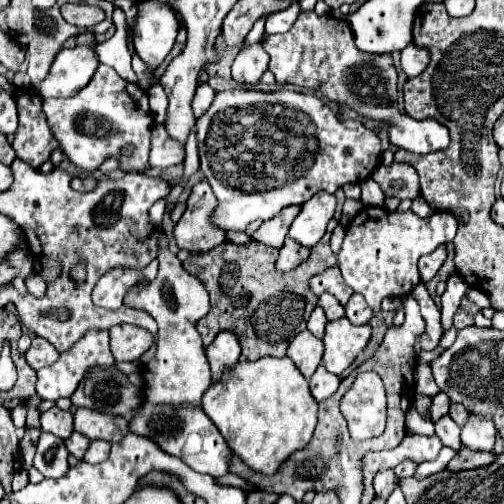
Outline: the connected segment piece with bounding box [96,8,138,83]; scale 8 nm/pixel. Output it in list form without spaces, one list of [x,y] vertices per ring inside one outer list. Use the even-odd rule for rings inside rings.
[[[116,8],[112,15],[113,23],[116,27],[114,37],[108,39],[106,43],[96,45],[96,55],[98,61],[104,65],[110,65],[124,81],[136,83],[138,77],[130,67],[130,51],[126,45],[126,17],[120,8]]]

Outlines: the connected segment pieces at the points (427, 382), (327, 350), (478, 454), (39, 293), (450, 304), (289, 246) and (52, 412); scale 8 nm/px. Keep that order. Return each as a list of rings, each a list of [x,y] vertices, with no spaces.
[[[424,363],[424,365],[416,365],[414,375],[416,375],[414,385],[416,385],[416,393],[418,393],[418,395],[434,397],[434,395],[440,391],[438,385],[434,385],[434,381],[432,381],[432,371],[428,369],[428,363]]]
[[[346,317],[328,321],[322,337],[324,343],[322,365],[330,373],[340,375],[366,347],[368,341],[370,341],[370,325],[352,325]]]
[[[462,447],[456,457],[448,463],[450,471],[464,471],[464,469],[478,469],[478,467],[486,467],[496,459],[496,455],[492,451],[472,451],[468,447]]]
[[[40,273],[28,275],[28,279],[24,279],[24,283],[26,283],[28,293],[32,293],[34,297],[44,297],[44,293],[46,293],[46,283],[44,283],[44,279],[42,279]]]
[[[452,275],[448,279],[448,287],[446,287],[444,295],[442,295],[442,309],[440,309],[440,313],[442,313],[440,321],[442,321],[444,331],[448,331],[452,327],[452,317],[454,317],[456,309],[460,307],[460,301],[462,301],[462,297],[464,297],[464,293],[468,289],[470,287],[464,285],[464,279],[460,275]]]
[[[290,237],[284,241],[284,247],[280,249],[280,257],[276,261],[276,269],[278,271],[292,271],[294,267],[298,267],[304,259],[308,259],[310,249],[296,245],[296,241],[292,241]]]
[[[52,407],[40,415],[40,427],[42,427],[42,431],[48,431],[60,439],[68,439],[70,433],[74,431],[72,413]]]

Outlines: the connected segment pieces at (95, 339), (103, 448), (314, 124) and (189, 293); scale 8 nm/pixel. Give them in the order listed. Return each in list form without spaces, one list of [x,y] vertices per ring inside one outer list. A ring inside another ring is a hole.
[[[90,329],[82,339],[76,341],[76,345],[72,345],[68,351],[60,353],[58,361],[50,367],[42,367],[36,371],[38,381],[36,381],[36,391],[42,399],[50,399],[56,401],[60,397],[72,397],[74,389],[78,387],[78,383],[84,379],[86,371],[94,365],[110,365],[114,363],[114,357],[110,353],[110,337],[109,331],[98,331],[98,329]]]
[[[102,439],[90,441],[90,447],[88,447],[86,455],[84,455],[84,461],[100,463],[100,461],[104,461],[104,457],[108,457],[108,449],[110,449],[110,443],[106,443]]]
[[[252,87],[220,91],[216,93],[208,113],[198,119],[196,133],[200,169],[218,199],[212,219],[224,227],[224,231],[246,231],[252,221],[268,221],[284,207],[302,205],[318,191],[334,193],[346,183],[360,183],[372,175],[382,155],[380,137],[372,129],[366,129],[358,121],[336,119],[334,111],[312,93],[288,89],[276,89],[270,93],[256,91]],[[266,111],[280,111],[280,123]]]
[[[162,237],[160,241],[160,257],[158,257],[158,275],[154,281],[148,281],[146,285],[130,287],[124,297],[124,305],[132,309],[146,311],[154,317],[158,323],[158,341],[156,341],[156,355],[154,359],[142,367],[144,375],[144,399],[152,403],[168,403],[168,405],[180,405],[180,403],[192,403],[200,407],[204,391],[212,385],[210,383],[210,367],[204,355],[202,337],[196,331],[198,319],[208,313],[208,291],[206,287],[196,281],[194,275],[190,275],[180,259],[170,253],[168,239]]]

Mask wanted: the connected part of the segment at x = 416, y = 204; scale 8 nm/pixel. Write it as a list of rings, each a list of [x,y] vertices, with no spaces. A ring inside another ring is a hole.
[[[416,197],[414,201],[412,201],[412,207],[410,207],[418,217],[430,217],[432,213],[434,213],[434,209],[422,199],[422,197]]]

